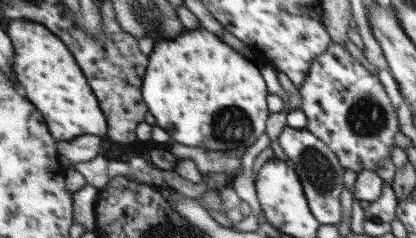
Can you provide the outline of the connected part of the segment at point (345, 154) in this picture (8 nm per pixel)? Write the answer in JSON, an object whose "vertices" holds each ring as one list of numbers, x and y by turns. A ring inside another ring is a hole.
{"vertices":[[331,42,313,61,306,80,298,88,302,112,307,116,311,134,326,143,345,170,358,174,361,170,376,170,377,162,390,157,399,124,396,110,372,73,342,44]]}

